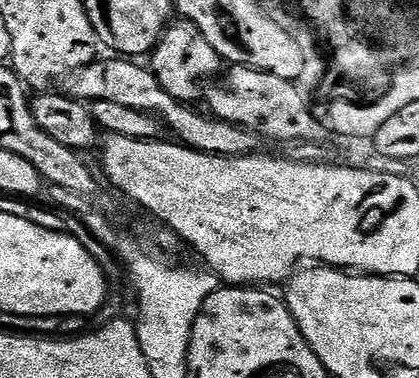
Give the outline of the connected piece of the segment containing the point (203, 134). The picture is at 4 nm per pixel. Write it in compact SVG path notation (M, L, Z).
M97 58L85 68L79 68L64 77L63 95L81 102L118 102L121 106L130 106L130 110L148 112L161 121L165 129L172 128L173 134L176 135L173 137L179 143L199 152L209 152L215 156L247 156L257 151L258 140L252 133L236 128L224 120L209 118L203 111L195 112L195 107L170 98L170 94L162 90L158 78L145 65L144 68L140 65L143 63L132 58L108 59L112 60Z

